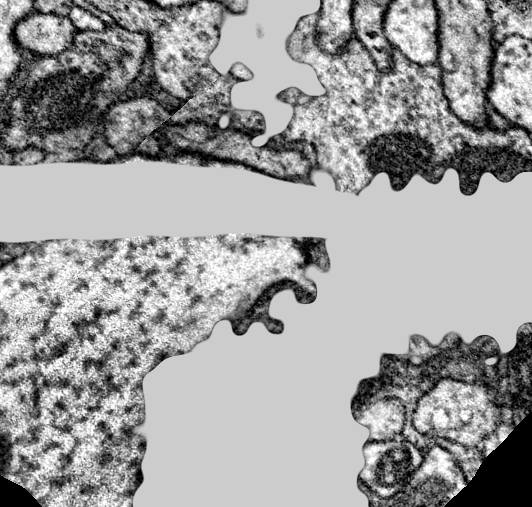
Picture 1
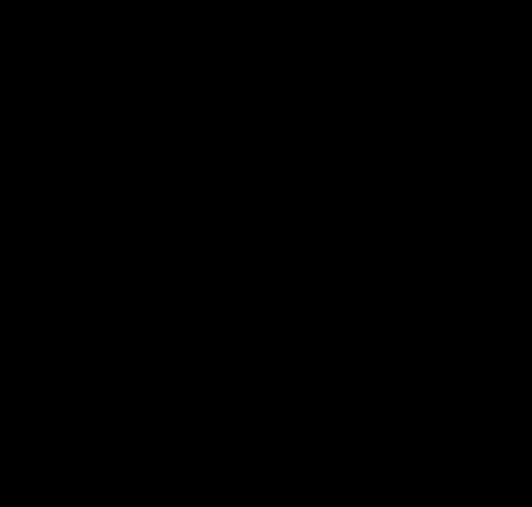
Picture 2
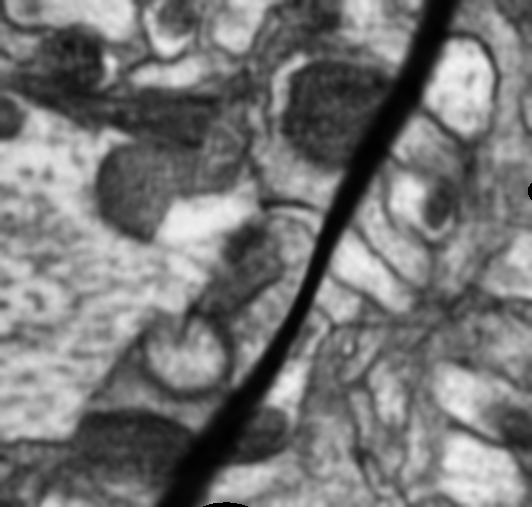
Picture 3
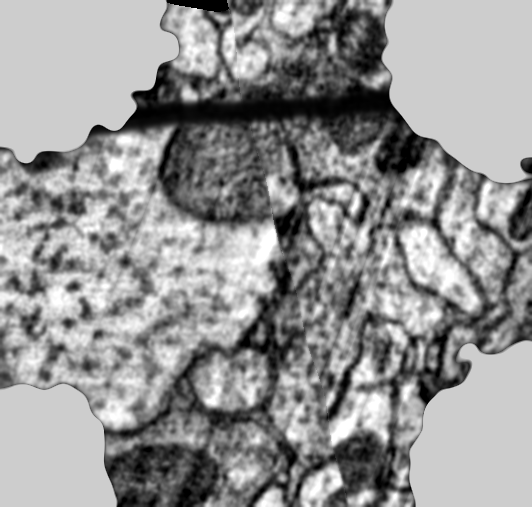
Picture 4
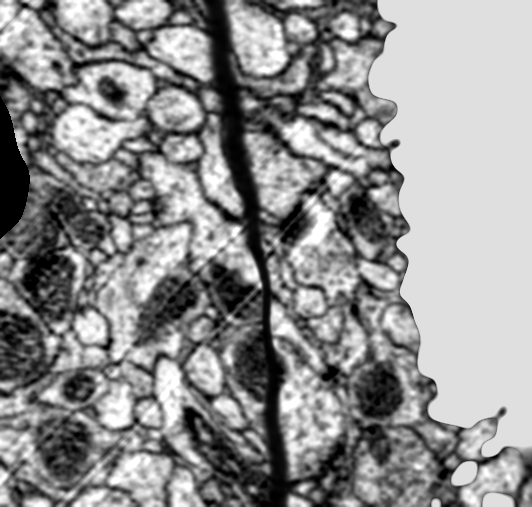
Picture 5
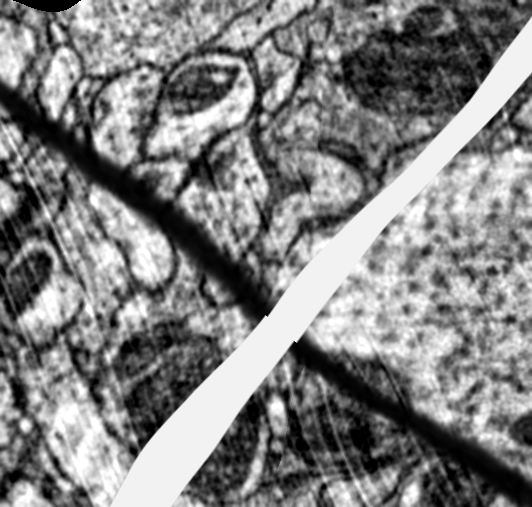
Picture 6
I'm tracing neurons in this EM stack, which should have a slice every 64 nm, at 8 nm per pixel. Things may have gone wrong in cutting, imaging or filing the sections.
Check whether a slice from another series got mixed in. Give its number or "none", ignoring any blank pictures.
5

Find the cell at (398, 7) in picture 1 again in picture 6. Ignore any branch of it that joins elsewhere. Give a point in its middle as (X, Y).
(36, 296)

